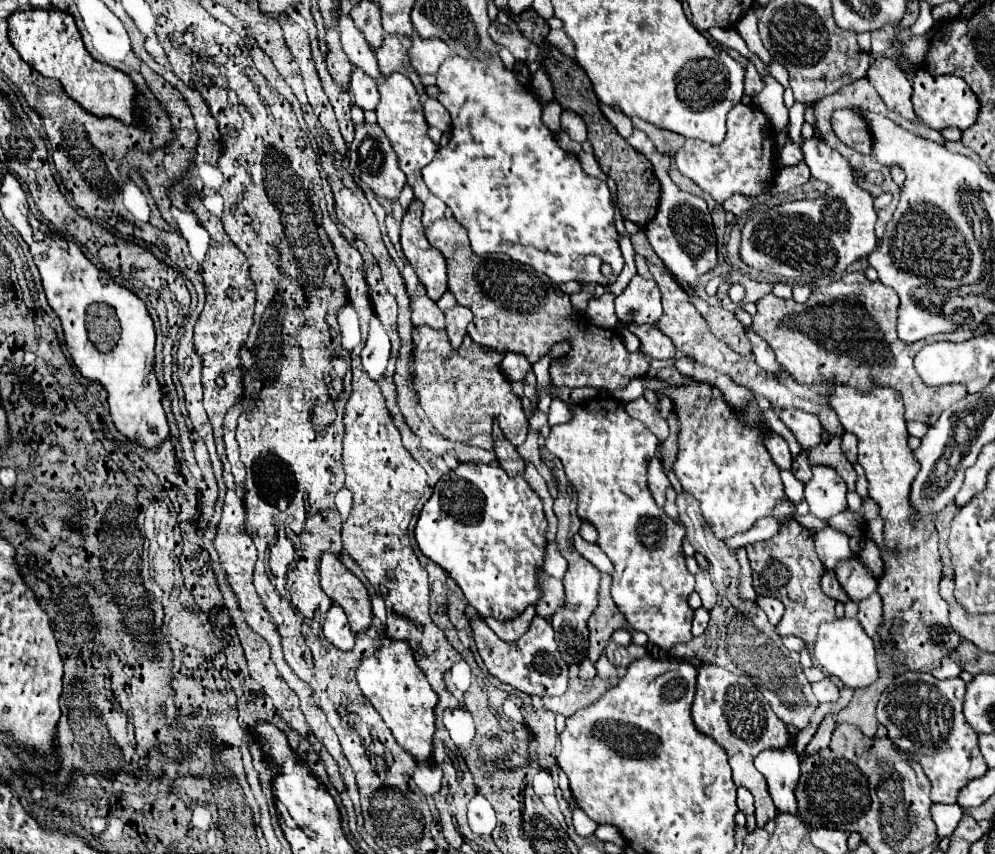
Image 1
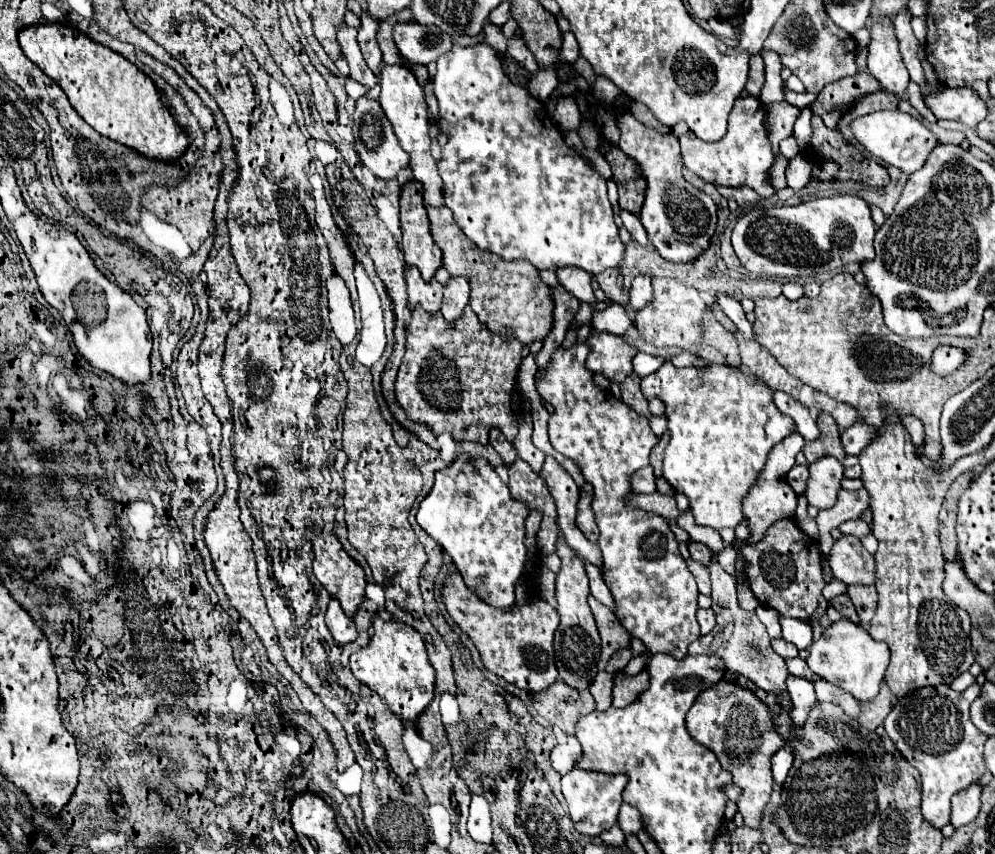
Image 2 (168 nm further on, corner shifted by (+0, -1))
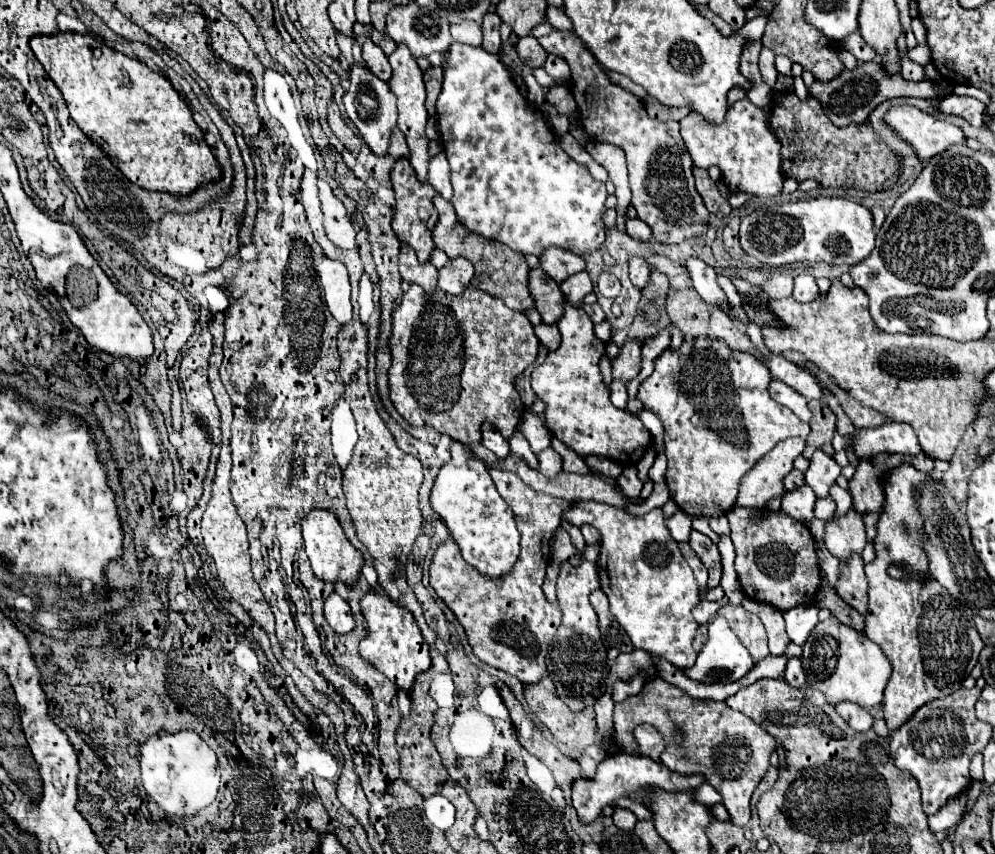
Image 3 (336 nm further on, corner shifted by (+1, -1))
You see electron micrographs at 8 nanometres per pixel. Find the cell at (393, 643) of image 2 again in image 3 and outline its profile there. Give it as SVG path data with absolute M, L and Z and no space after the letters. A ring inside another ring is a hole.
M375 592L363 596L361 612L367 620L367 638L359 644L361 658L365 658L365 662L381 670L381 674L385 674L399 690L409 694L413 690L415 678L431 668L429 644L423 640L421 630L415 624L415 618L405 608L393 604L387 596Z

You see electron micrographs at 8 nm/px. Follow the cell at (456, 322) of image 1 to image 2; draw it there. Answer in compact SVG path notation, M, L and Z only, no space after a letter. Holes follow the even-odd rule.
M450 276L450 280L444 286L444 300L442 300L442 314L448 322L452 322L454 318L460 318L464 306L468 304L470 298L470 288L468 288L468 278L454 278Z

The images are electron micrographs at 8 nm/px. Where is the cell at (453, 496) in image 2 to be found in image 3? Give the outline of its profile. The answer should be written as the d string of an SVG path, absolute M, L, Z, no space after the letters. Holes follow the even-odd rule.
M451 444L451 460L439 470L429 496L433 512L445 522L451 538L457 542L461 556L479 574L489 578L501 578L507 574L519 558L519 530L515 526L515 514L493 486L493 478L485 462L459 444Z

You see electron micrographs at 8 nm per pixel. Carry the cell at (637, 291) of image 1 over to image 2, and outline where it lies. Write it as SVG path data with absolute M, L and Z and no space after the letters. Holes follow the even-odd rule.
M636 276L632 280L630 286L630 300L628 300L628 310L640 310L642 306L646 306L646 302L650 302L652 298L652 278L650 276Z

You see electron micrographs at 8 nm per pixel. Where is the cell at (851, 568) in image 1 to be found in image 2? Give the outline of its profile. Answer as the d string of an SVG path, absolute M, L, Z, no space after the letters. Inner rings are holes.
M840 536L830 550L830 566L844 584L874 584L874 556L856 536Z

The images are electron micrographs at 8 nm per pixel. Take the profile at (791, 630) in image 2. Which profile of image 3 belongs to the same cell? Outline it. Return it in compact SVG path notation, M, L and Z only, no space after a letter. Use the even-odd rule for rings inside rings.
M795 606L793 610L783 612L785 624L787 624L787 636L797 646L803 646L809 638L811 630L817 624L817 608L815 606Z

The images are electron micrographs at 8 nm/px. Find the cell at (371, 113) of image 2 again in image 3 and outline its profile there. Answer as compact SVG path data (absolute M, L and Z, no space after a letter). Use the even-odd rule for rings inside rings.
M357 64L353 66L353 70L349 74L349 82L351 82L351 86L343 96L343 104L345 104L347 116L357 126L359 136L371 148L371 152L375 156L387 156L387 148L389 148L389 142L391 142L393 126L395 126L395 120L397 120L397 106L395 106L395 98L393 98L389 86L383 80L375 78L365 68L357 66Z

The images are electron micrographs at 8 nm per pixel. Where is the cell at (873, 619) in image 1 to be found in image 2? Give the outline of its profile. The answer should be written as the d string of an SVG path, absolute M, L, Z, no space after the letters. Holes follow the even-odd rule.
M854 584L854 586L848 586L848 596L856 606L862 626L868 626L870 618L874 616L874 610L876 610L876 588L872 584L870 586Z

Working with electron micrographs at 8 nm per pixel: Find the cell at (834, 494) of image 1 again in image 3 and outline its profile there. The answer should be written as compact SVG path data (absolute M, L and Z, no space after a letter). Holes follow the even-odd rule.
M817 450L811 458L809 470L805 472L805 482L813 488L817 498L827 498L829 488L835 484L839 474L841 474L839 464L831 456L827 456L825 452Z

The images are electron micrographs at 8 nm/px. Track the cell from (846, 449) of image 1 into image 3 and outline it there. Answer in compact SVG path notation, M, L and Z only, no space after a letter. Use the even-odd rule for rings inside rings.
M889 422L887 426L875 426L875 428L857 428L849 436L835 434L833 448L837 452L851 448L859 460L883 452L903 456L915 456L921 452L913 426L905 422Z

